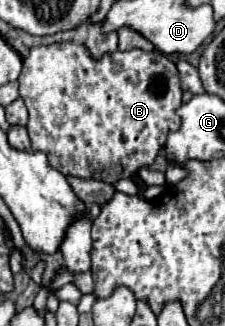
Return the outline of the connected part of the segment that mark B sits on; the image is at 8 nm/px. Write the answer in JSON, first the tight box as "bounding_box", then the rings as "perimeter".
{"bounding_box":[18,43,182,183],"perimeter":[[[54,43],[48,47],[34,47],[24,59],[18,77],[20,97],[26,101],[30,119],[28,135],[34,151],[44,151],[50,165],[62,175],[76,175],[84,179],[98,179],[114,183],[122,177],[132,177],[140,167],[154,163],[164,147],[166,135],[180,127],[176,109],[182,103],[182,89],[176,65],[160,51],[114,51],[102,59],[92,59],[84,45]]]}

